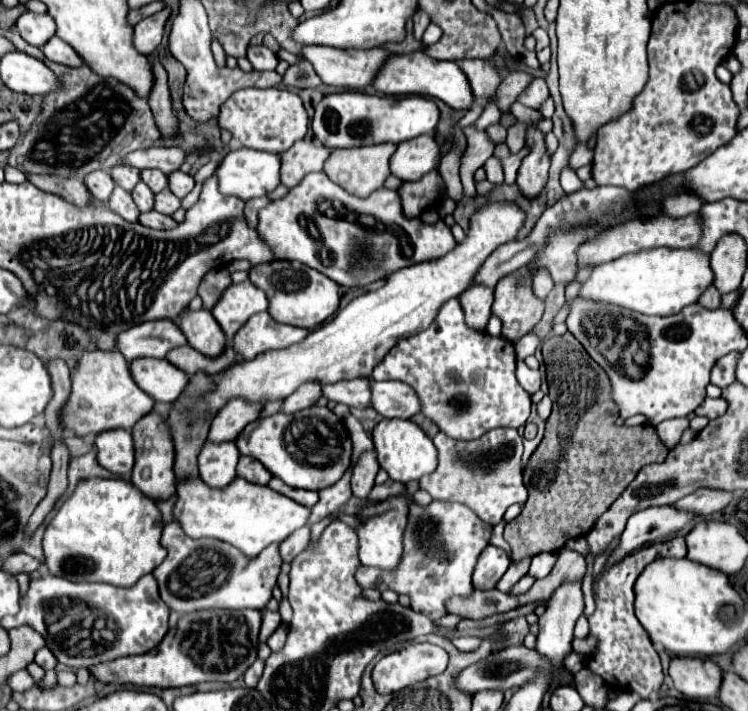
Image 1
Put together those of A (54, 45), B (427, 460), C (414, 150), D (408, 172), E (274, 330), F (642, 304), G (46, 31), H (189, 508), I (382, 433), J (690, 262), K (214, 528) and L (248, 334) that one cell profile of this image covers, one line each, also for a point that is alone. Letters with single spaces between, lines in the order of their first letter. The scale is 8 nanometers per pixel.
A
B I
C D
E L
F J
G
H K

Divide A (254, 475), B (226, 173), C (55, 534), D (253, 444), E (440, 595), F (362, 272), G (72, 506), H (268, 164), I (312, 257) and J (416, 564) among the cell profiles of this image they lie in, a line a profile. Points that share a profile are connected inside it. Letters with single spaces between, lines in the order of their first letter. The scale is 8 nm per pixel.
A
B H
C G
D
E J
F I

